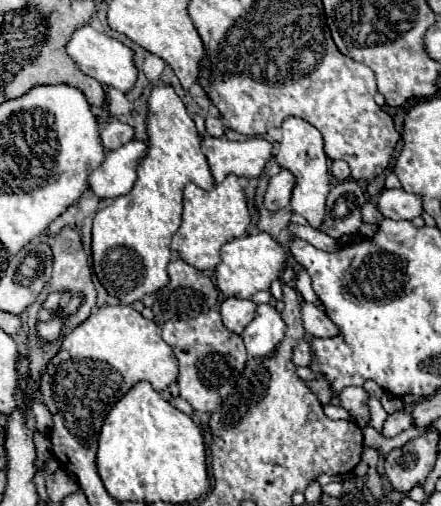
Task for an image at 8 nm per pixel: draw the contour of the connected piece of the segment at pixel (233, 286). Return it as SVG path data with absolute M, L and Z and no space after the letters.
M259 232L259 234L251 234L251 236L243 236L227 242L219 250L219 256L221 256L221 262L215 268L215 286L219 288L219 292L225 298L231 298L231 296L249 298L259 290L269 290L271 282L279 276L279 272L285 266L287 252L269 234Z

